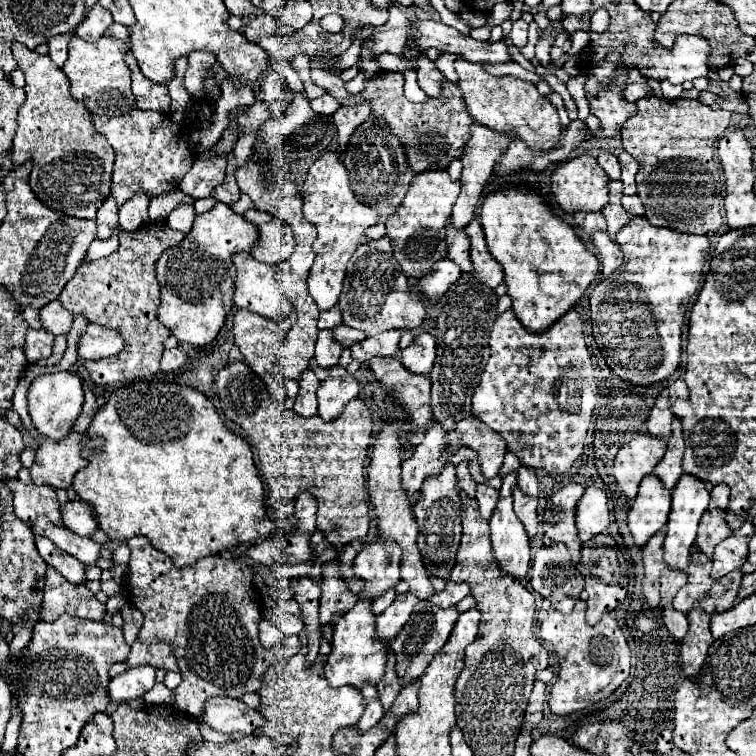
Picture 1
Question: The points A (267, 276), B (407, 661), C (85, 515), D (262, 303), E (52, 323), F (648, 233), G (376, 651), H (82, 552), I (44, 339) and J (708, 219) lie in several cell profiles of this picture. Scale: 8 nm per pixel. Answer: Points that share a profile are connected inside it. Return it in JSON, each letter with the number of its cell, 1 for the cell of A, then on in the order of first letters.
{"A":1,"B":2,"C":3,"D":1,"E":4,"F":5,"G":6,"H":7,"I":8,"J":9}

